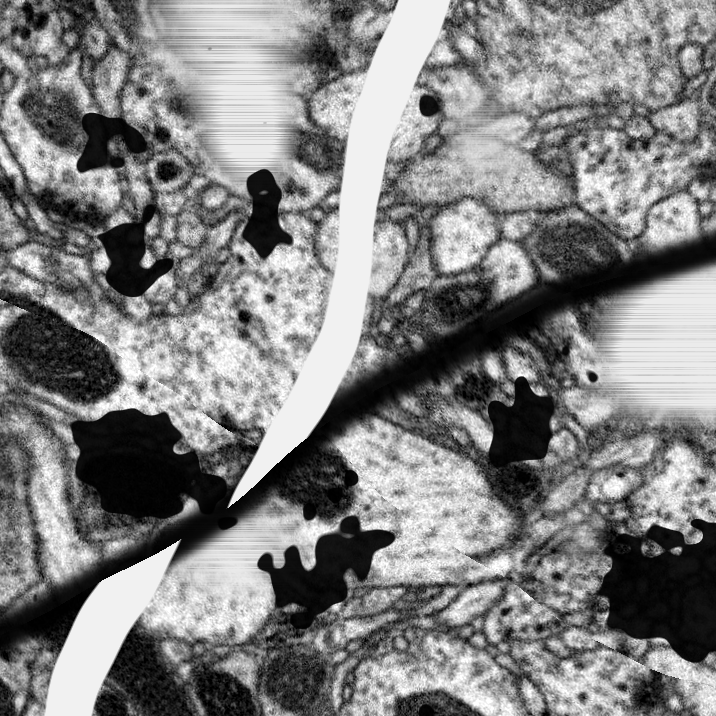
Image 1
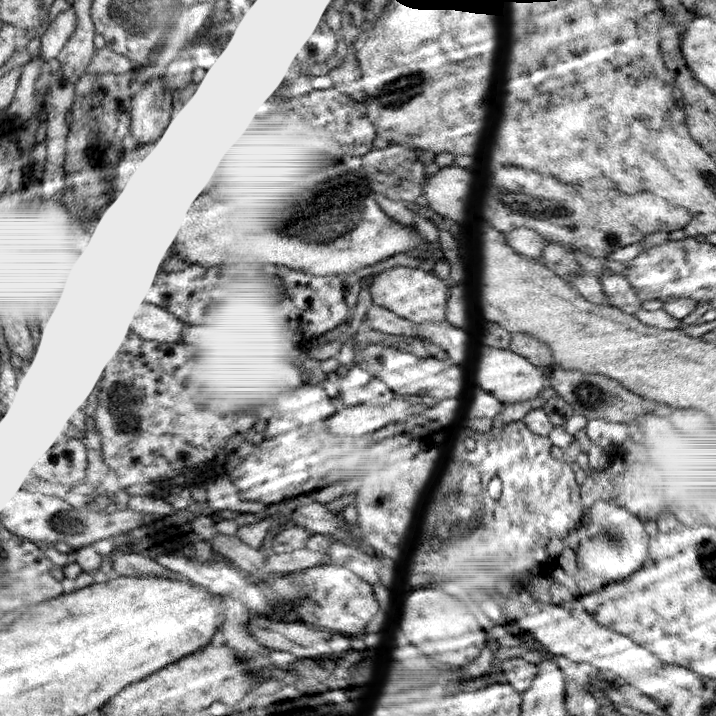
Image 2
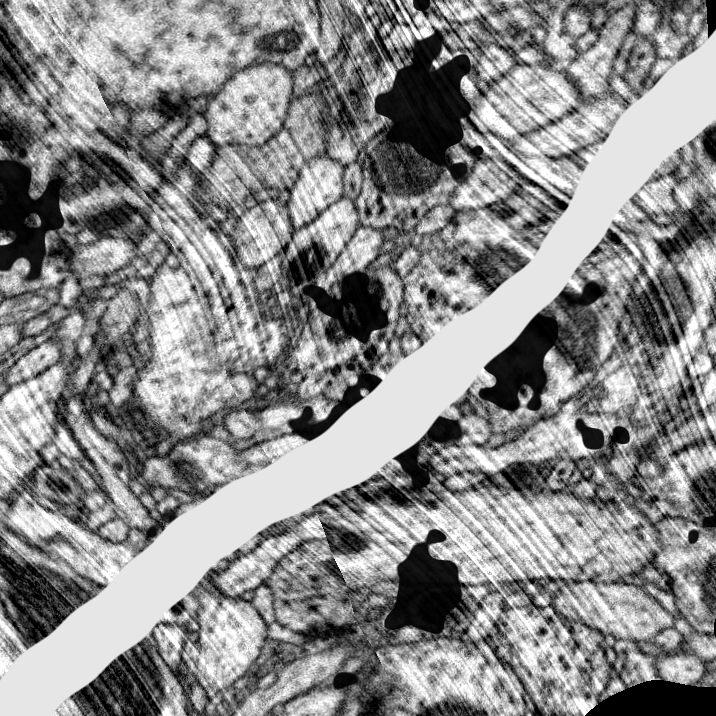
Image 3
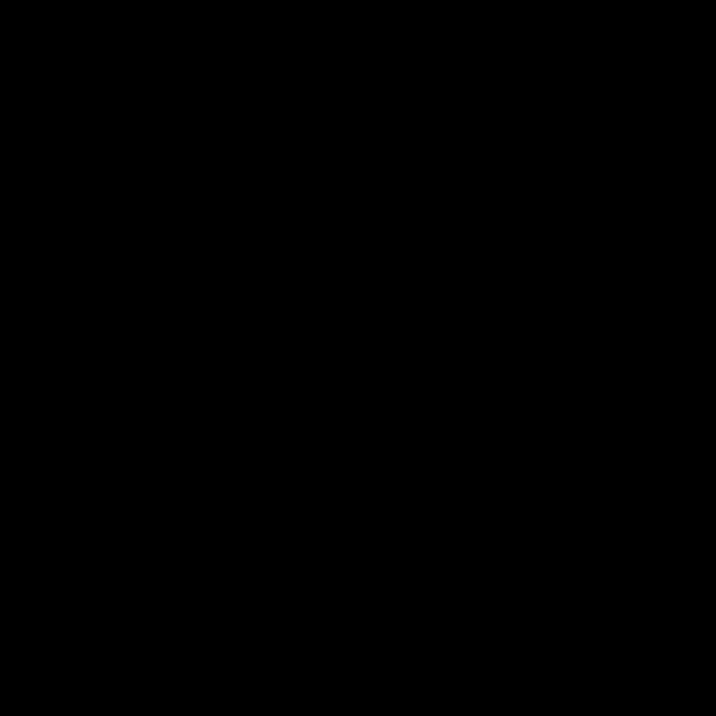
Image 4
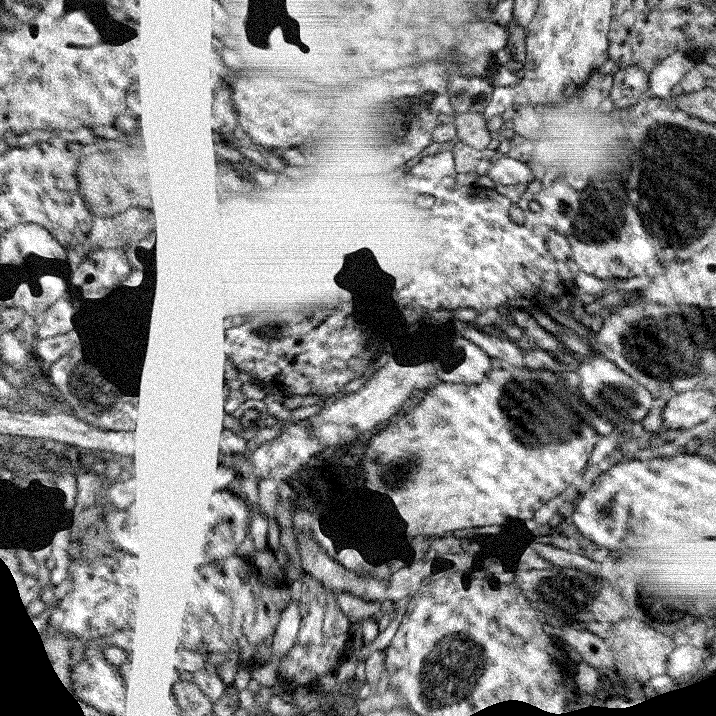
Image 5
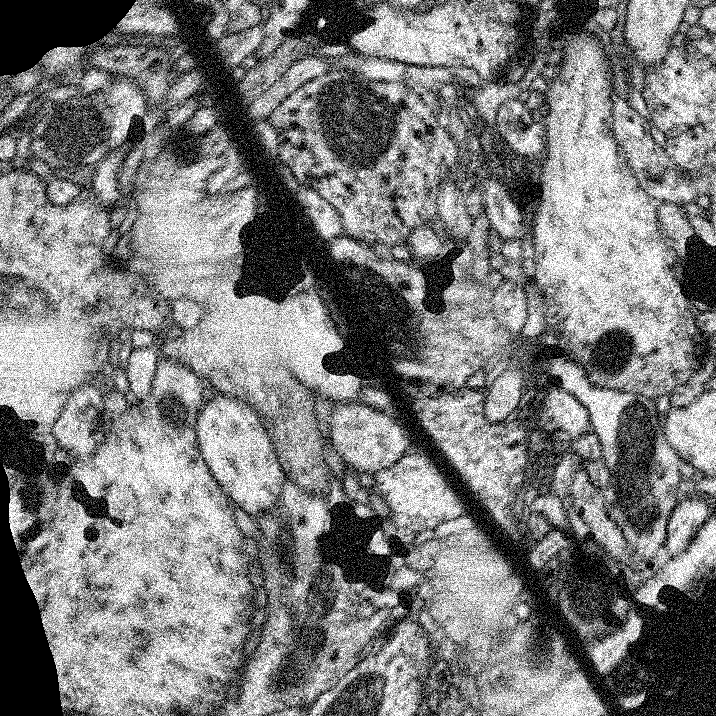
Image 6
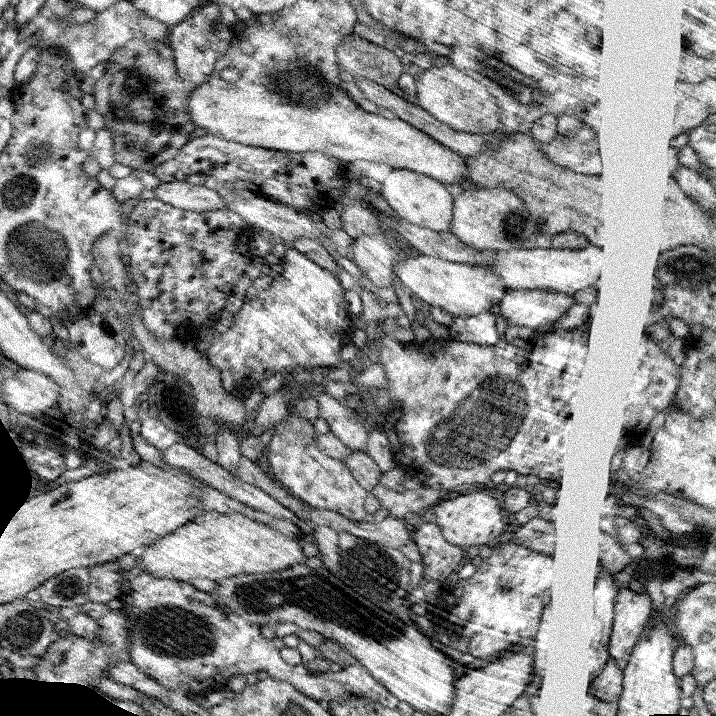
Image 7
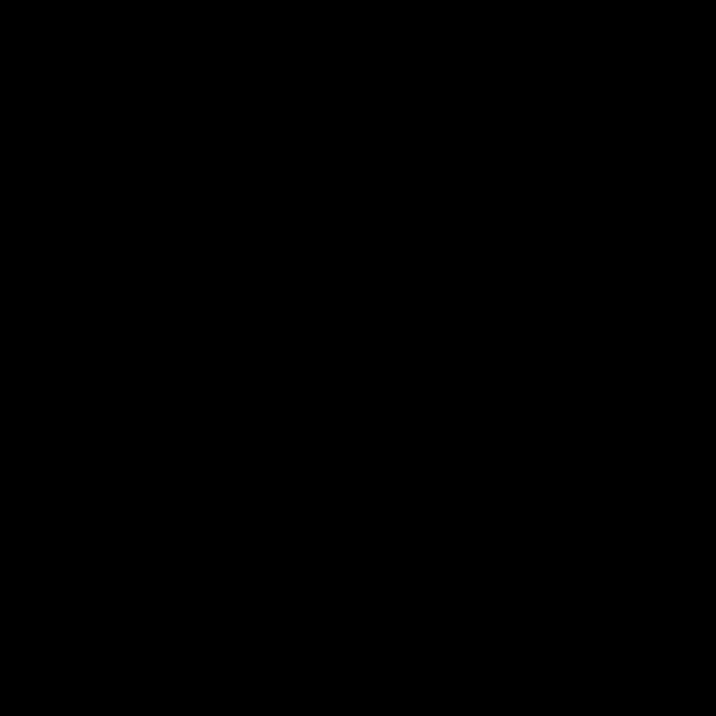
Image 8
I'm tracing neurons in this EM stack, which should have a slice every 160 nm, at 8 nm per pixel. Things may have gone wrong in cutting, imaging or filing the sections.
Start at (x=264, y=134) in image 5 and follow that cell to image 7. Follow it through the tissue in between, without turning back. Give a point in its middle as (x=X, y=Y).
(x=459, y=103)

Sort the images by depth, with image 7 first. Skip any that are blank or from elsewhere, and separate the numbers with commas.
7, 2, 3, 6, 1, 5

